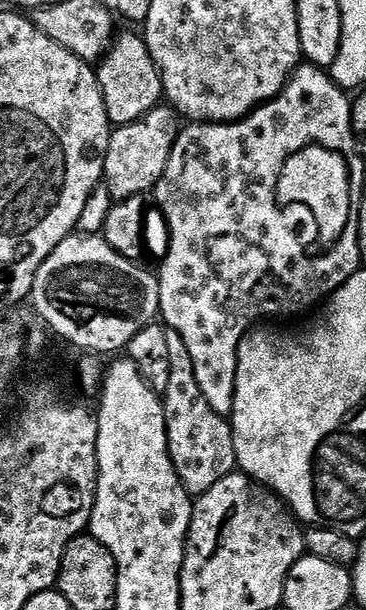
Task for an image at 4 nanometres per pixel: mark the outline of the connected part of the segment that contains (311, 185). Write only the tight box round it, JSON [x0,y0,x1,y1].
[277,145,350,247]

